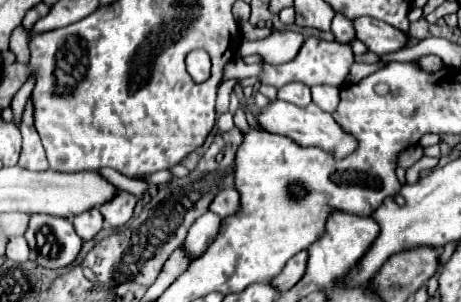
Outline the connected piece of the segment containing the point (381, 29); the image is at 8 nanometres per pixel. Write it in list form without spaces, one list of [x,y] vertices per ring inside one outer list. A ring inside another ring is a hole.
[[[373,17],[353,19],[353,29],[355,29],[355,37],[359,41],[363,41],[367,45],[367,49],[377,55],[393,53],[393,51],[405,47],[405,43],[407,43],[405,33],[401,33],[401,31],[393,29],[391,25],[377,21]]]

